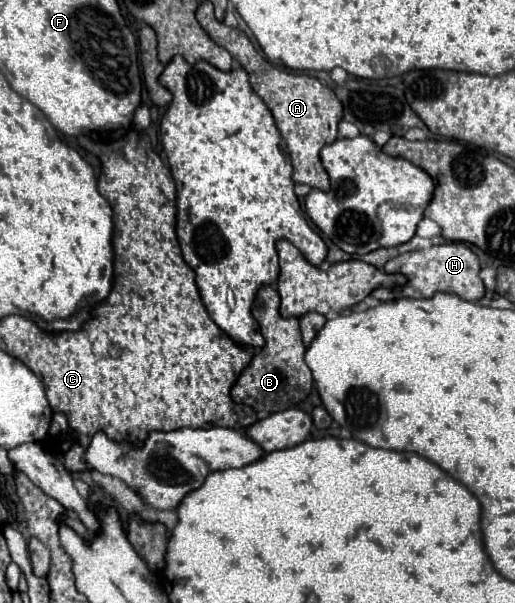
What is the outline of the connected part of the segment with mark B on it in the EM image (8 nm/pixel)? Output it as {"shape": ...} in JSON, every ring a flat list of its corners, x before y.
{"shape":[[260,286,252,304,252,316,260,324,260,332,266,344,260,352,250,360,250,364,242,370,236,384,230,390,234,402,246,404,254,408,258,414,274,414,274,410,286,410,302,402,312,388,312,372,304,362,304,344,298,326,298,318,282,318,280,312,280,296,274,286]]}

